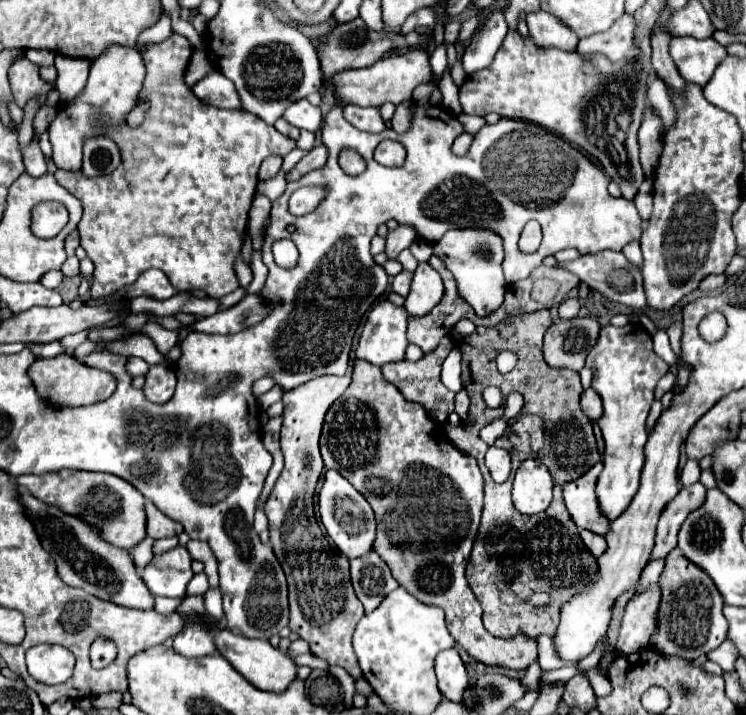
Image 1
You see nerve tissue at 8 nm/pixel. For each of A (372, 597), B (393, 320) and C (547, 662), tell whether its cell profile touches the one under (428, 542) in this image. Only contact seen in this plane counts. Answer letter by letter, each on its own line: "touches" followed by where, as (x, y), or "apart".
A: touches (386, 565)
B: touches (368, 361)
C: touches (537, 647)

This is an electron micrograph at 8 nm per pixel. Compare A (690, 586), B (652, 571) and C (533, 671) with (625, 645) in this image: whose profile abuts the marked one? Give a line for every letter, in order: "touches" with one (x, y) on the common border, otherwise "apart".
A: touches (656, 613)
B: touches (645, 590)
C: apart

